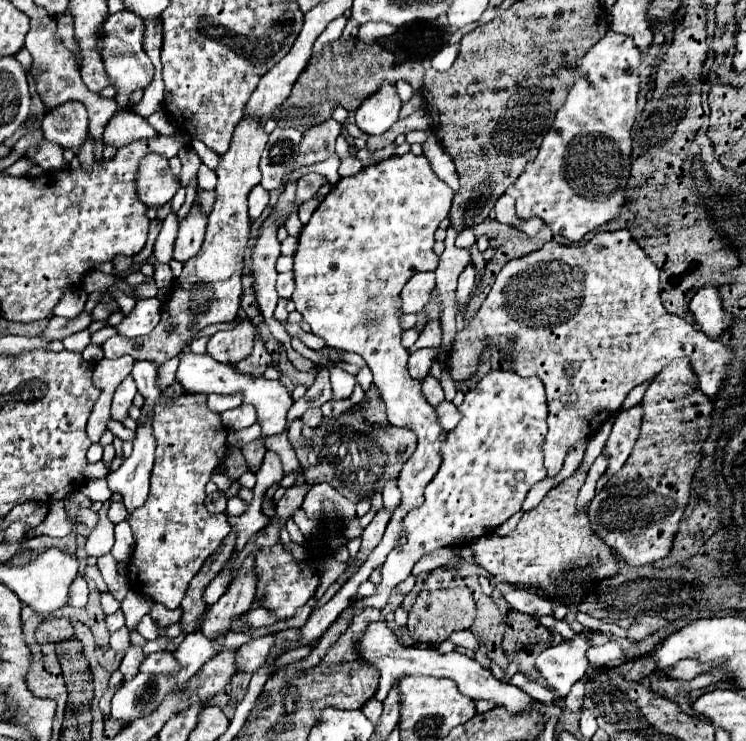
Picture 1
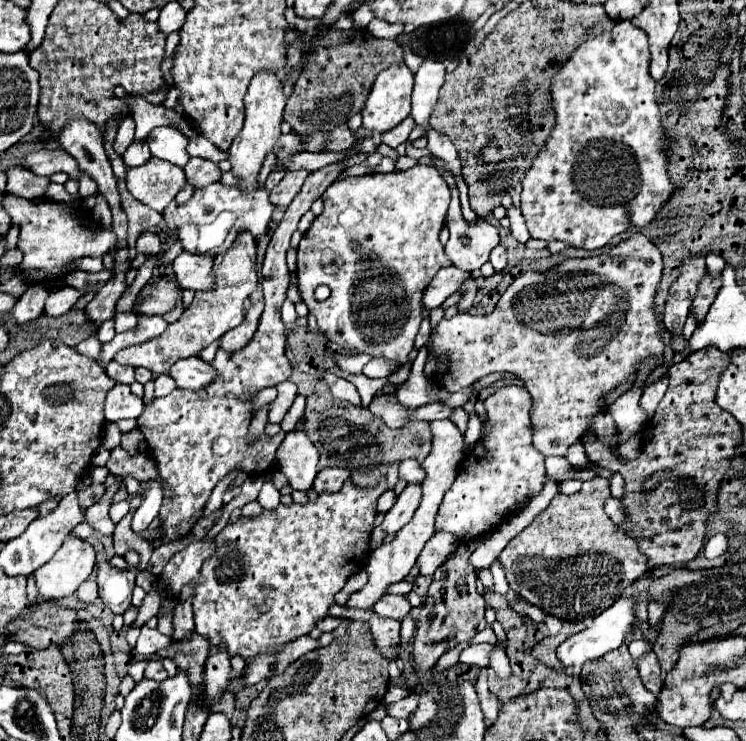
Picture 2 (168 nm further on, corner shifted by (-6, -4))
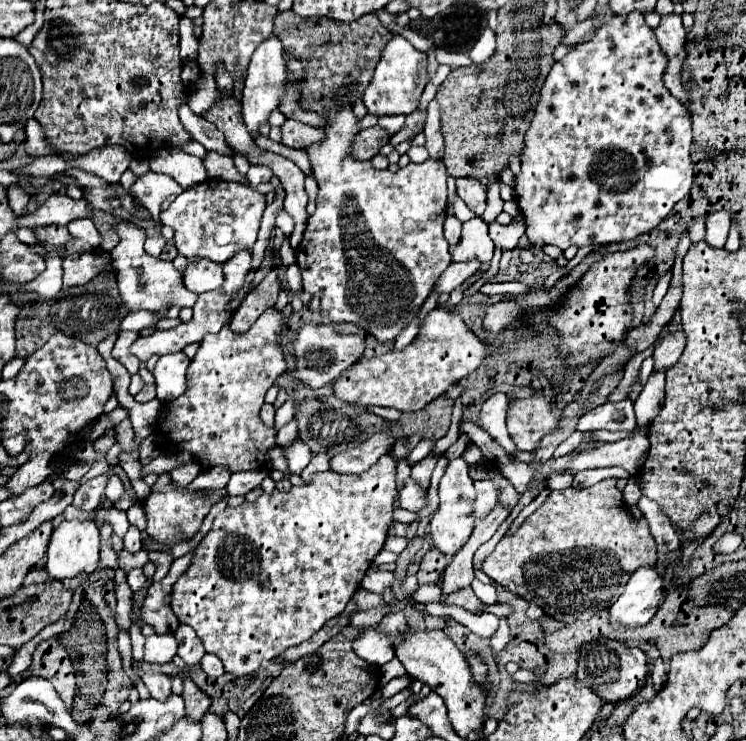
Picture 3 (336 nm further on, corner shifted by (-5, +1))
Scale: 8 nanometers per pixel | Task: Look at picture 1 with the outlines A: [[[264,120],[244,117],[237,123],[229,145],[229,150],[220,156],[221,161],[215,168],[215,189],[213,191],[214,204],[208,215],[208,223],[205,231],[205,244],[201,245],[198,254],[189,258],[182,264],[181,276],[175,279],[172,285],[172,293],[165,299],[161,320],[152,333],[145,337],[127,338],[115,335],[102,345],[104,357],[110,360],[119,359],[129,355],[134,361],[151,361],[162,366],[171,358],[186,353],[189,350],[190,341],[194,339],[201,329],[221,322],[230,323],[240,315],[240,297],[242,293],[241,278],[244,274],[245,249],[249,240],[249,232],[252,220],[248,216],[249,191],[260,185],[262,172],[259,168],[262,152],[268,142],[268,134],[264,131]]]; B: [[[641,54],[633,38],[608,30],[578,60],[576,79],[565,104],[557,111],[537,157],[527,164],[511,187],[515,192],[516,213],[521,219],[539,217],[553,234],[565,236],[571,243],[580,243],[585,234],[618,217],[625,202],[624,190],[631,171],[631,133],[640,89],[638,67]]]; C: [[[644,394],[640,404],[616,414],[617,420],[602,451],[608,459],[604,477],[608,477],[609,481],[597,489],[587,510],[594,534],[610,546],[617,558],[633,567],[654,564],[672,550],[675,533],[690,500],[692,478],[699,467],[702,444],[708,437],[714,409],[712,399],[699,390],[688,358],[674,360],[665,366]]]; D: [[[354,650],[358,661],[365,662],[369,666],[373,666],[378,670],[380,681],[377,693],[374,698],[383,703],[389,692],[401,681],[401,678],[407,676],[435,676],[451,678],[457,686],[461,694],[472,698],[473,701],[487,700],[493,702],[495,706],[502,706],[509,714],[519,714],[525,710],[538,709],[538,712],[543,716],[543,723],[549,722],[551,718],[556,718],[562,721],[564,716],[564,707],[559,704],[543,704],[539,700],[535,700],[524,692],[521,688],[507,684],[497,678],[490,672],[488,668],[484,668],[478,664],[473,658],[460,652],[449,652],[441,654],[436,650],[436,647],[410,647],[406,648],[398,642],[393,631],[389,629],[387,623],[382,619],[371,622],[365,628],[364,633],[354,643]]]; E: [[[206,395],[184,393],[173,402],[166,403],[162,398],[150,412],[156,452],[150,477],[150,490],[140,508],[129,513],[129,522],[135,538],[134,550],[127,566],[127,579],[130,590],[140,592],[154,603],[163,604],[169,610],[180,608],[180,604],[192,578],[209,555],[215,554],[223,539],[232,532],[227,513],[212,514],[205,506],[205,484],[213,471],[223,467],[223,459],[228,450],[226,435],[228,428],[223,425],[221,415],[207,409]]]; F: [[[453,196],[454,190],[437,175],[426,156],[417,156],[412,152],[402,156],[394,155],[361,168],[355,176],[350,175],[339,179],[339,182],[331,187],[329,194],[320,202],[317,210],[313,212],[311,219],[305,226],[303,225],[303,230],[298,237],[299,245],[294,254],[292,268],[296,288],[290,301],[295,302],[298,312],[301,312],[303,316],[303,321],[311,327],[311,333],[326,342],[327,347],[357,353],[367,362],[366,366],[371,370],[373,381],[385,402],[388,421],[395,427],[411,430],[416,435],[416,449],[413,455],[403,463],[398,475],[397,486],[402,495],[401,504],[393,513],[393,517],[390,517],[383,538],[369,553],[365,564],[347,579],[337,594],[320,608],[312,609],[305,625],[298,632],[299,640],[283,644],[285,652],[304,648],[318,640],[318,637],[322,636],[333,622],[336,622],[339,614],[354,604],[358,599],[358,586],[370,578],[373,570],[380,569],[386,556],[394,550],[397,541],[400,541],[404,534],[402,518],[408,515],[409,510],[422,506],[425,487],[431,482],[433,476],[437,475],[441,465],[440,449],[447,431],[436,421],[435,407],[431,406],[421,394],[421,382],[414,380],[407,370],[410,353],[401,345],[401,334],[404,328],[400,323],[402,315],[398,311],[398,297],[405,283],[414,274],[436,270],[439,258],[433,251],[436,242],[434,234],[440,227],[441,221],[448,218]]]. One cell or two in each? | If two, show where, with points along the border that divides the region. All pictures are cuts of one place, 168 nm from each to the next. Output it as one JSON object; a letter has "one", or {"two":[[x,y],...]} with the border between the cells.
{"A":"one","B":"one","C":{"two":[[638,404],[641,410],[638,435],[624,463],[610,479]]},"D":"one","E":"one","F":"one"}

